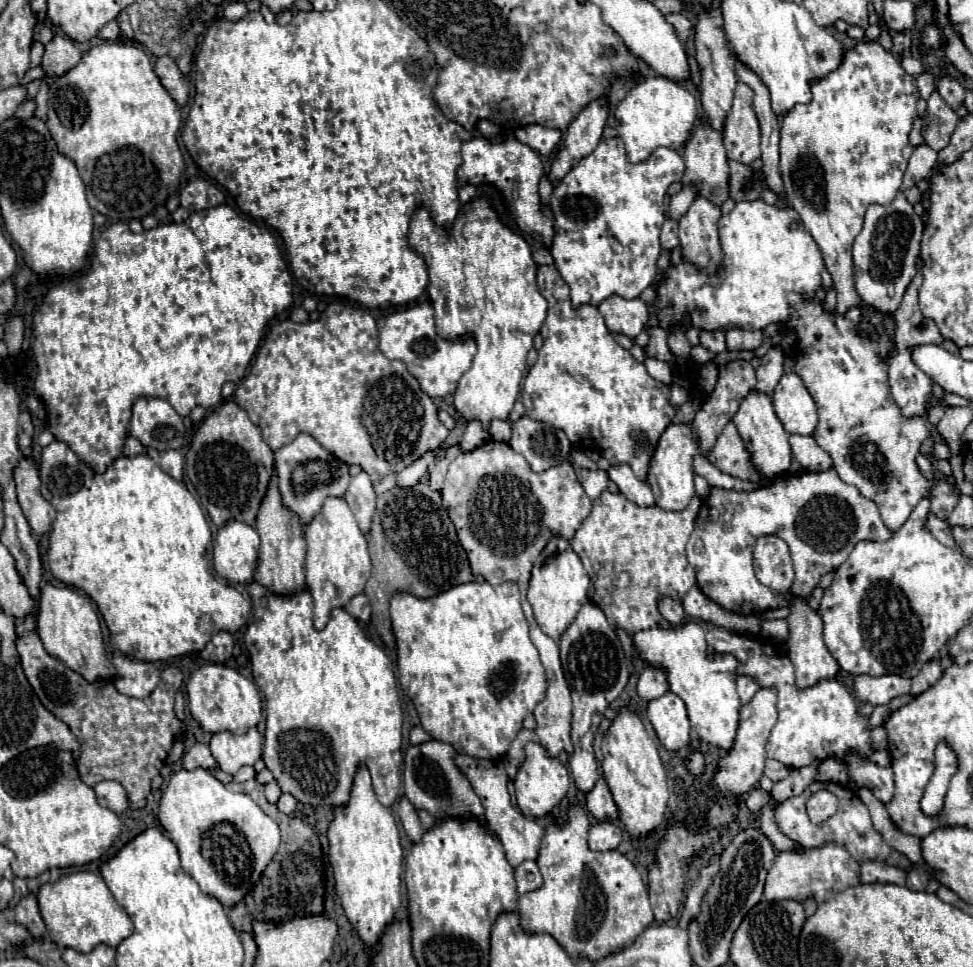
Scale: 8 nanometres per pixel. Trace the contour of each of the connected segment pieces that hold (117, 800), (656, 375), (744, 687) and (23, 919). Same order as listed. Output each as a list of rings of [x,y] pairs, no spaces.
[[[100,781],[98,789],[94,789],[94,793],[96,793],[96,799],[102,807],[112,809],[118,815],[128,809],[126,789],[118,781]]]
[[[646,355],[644,365],[646,366],[651,377],[657,381],[660,381],[666,385],[671,385],[673,383],[672,371],[668,363],[648,357]]]
[[[740,675],[738,681],[736,681],[736,685],[738,685],[738,695],[740,695],[742,703],[748,703],[754,697],[754,693],[760,689],[760,685],[756,683],[756,679],[750,677],[750,675]]]
[[[28,895],[24,897],[18,905],[16,905],[16,917],[14,917],[16,923],[20,923],[22,927],[28,929],[28,933],[34,937],[34,939],[40,939],[46,935],[46,927],[44,927],[44,921],[40,917],[40,909],[38,909],[38,901],[34,895]]]

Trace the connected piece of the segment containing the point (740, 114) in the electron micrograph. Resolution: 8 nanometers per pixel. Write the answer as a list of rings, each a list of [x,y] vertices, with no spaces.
[[[736,85],[734,103],[724,127],[724,147],[728,157],[746,165],[760,157],[760,127],[752,109],[752,97],[754,93],[748,85]]]

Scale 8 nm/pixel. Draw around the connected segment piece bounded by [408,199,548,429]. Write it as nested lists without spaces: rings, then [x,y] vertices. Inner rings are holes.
[[[474,199],[470,205],[460,209],[460,215],[450,229],[438,227],[426,209],[418,209],[410,221],[408,245],[424,259],[428,267],[428,297],[434,309],[436,333],[446,341],[456,341],[458,337],[466,335],[476,341],[472,367],[464,373],[464,377],[460,377],[454,391],[456,411],[466,423],[480,421],[486,429],[490,427],[492,419],[508,421],[508,413],[512,411],[520,393],[520,383],[528,373],[526,355],[532,349],[532,339],[540,331],[548,309],[548,303],[536,285],[536,263],[528,243],[500,223],[498,213],[486,199]]]

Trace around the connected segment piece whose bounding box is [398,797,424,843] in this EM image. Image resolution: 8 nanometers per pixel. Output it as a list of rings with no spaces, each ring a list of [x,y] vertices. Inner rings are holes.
[[[402,797],[402,799],[400,799],[400,809],[398,809],[398,815],[400,815],[402,827],[404,827],[406,835],[408,835],[408,839],[410,839],[412,843],[420,841],[420,837],[422,837],[424,829],[422,829],[422,825],[420,825],[420,819],[418,819],[418,813],[416,813],[414,805],[412,805],[406,797]]]

